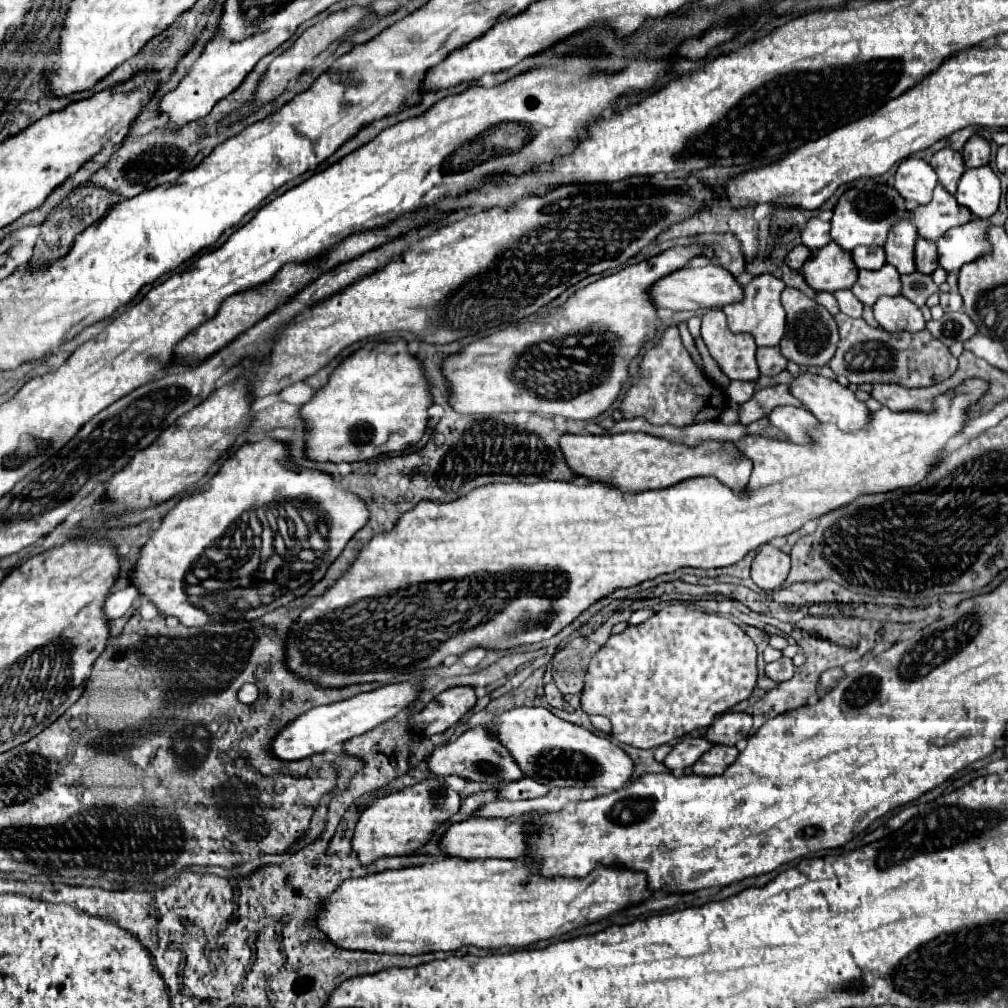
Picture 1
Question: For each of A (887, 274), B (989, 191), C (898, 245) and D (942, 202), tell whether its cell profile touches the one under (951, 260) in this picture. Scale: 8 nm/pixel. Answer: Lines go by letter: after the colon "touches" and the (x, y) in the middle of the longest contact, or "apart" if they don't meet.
A: apart
B: touches (981, 217)
C: apart
D: touches (954, 227)

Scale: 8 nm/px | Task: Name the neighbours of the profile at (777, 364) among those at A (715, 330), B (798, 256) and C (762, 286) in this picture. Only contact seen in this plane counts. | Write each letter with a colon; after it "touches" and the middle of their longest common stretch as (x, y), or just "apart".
A: touches (756, 362)
B: apart
C: touches (767, 346)

